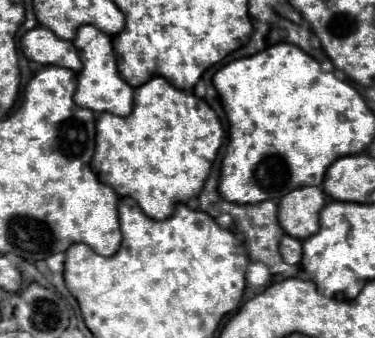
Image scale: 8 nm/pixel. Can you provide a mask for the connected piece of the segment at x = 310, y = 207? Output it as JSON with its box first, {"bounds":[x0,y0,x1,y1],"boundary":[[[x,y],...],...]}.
{"bounds":[278,186,326,240],"boundary":[[[318,186],[296,188],[282,196],[278,204],[278,222],[288,236],[306,240],[318,232],[318,214],[326,204],[326,194]]]}

